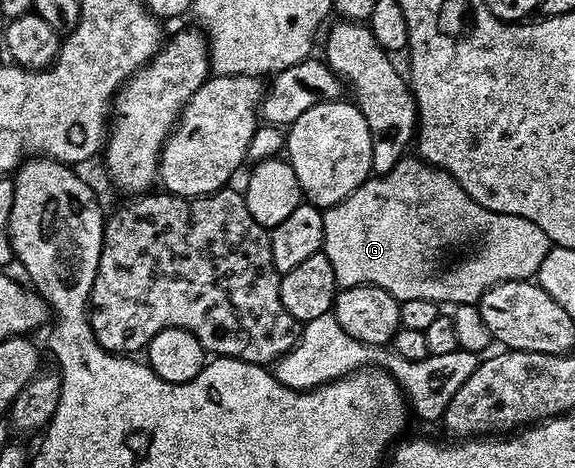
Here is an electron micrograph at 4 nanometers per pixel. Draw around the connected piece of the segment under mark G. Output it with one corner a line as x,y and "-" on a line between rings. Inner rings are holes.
403,158
394,165
388,174
371,175
346,200
341,200
332,208
323,211
324,242
322,247
332,270
336,274
339,289
371,284
388,290
401,302
412,298
428,298
439,306
457,306
460,304
477,304
491,288
509,280
530,280
537,277
540,262
552,247
548,234
514,214
490,212
477,204
462,187
444,171
443,168
426,163
421,158
-
469,240
475,240
474,256
467,258
463,264
455,266
451,272
434,273
434,263
449,248
458,248

